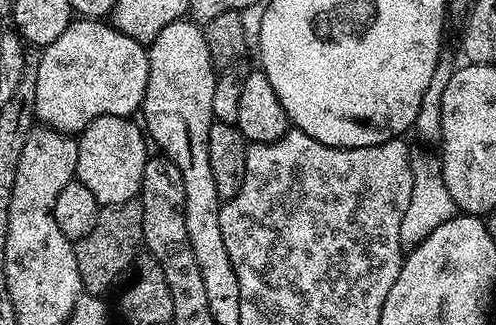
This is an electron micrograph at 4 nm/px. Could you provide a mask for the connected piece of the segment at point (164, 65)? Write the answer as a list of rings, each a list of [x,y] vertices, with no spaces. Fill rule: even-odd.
[[[181,19],[162,27],[147,50],[150,79],[146,83],[142,125],[147,136],[160,144],[159,152],[173,160],[176,145],[180,145],[188,133],[196,133],[200,141],[208,141],[214,120],[212,104],[218,70],[212,65],[203,28],[191,19]]]

